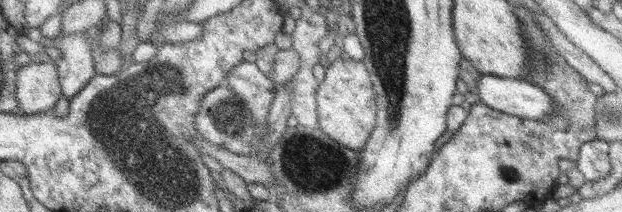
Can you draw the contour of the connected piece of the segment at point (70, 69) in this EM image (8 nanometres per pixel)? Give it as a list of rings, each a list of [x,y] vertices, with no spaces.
[[[96,27],[88,28],[80,34],[70,34],[58,40],[56,47],[60,49],[60,58],[56,60],[56,74],[60,85],[61,96],[70,100],[82,86],[94,76],[95,68],[92,60],[92,50],[88,37],[99,34]]]

